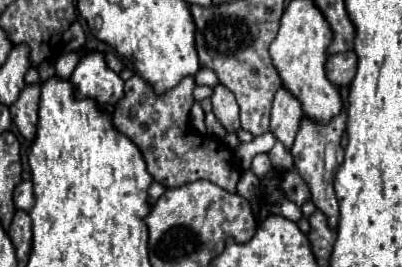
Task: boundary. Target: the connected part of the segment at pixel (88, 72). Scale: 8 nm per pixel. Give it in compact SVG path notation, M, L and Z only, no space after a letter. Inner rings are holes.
M101 52L85 54L73 70L69 82L73 84L77 100L91 98L97 104L113 106L119 98L123 98L123 80L107 68Z

